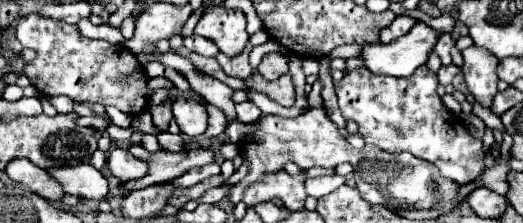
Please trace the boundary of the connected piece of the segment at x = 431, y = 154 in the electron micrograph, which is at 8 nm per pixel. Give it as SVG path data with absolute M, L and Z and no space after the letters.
M420 65L410 77L382 77L382 75L372 75L370 71L358 67L350 73L346 73L336 85L336 95L338 95L338 105L340 111L346 119L354 119L358 123L358 131L364 137L366 143L372 143L380 149L386 149L390 153L400 153L400 151L410 151L412 155L434 163L440 173L460 185L472 183L480 171L484 169L484 147L482 141L476 141L464 125L454 123L454 115L442 105L436 87L438 87L438 75L430 71L426 65Z

